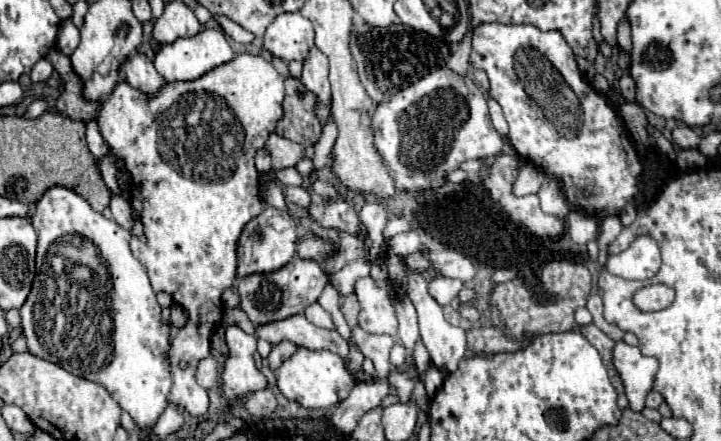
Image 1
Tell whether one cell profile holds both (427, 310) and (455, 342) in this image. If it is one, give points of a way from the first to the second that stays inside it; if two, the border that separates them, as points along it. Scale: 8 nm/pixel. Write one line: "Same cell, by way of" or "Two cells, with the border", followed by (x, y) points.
Same cell, by way of (440, 326)

